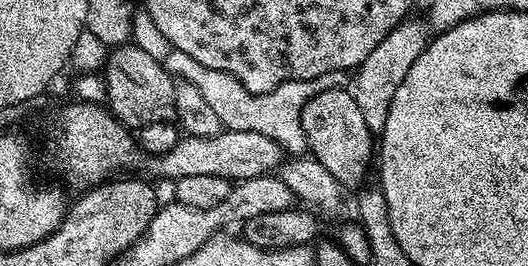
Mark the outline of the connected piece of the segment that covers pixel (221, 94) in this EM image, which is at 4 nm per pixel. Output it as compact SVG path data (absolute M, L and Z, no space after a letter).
M173 48L162 62L175 78L196 85L202 97L209 102L210 109L217 114L225 130L262 133L263 136L274 140L290 155L302 155L307 152L308 142L301 123L302 109L305 108L307 101L318 93L325 92L326 89L344 87L348 81L345 72L335 71L322 74L318 78L283 82L270 93L252 95L232 74L206 69L204 65L194 60L194 57L187 56L182 50Z

